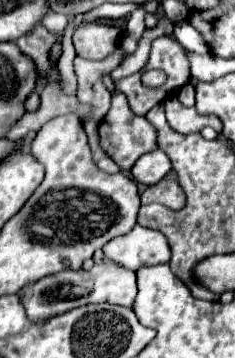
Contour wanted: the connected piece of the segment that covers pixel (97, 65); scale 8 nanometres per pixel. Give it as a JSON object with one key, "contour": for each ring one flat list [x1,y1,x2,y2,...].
{"contour":[[116,47,114,53,110,53,106,59,102,61,90,61,90,59,82,59,76,57,74,59,74,71,78,75,78,99,82,103,90,103,92,115,90,119,102,121,110,109,110,97,108,97,108,89,102,83,104,75,112,73,122,61,124,61,126,53,120,47]]}

